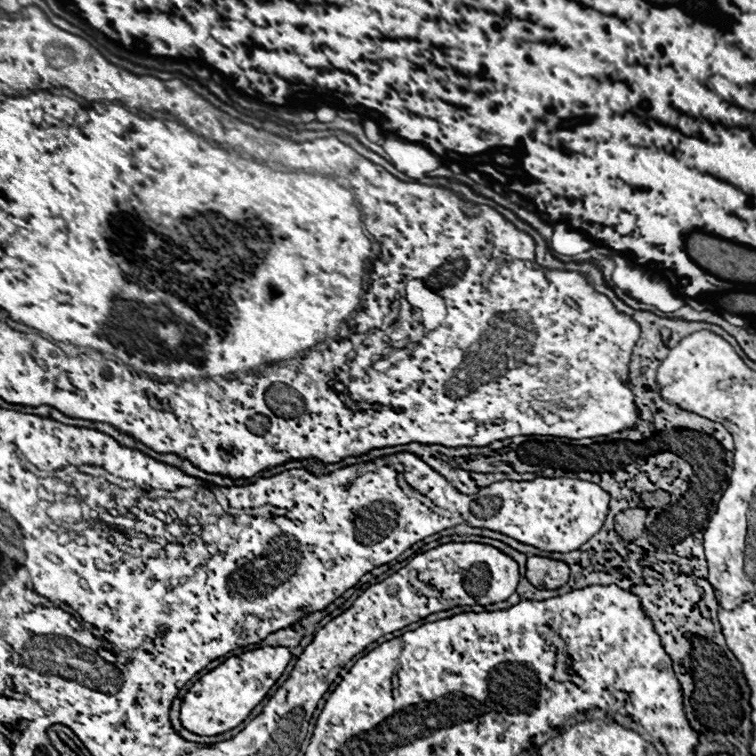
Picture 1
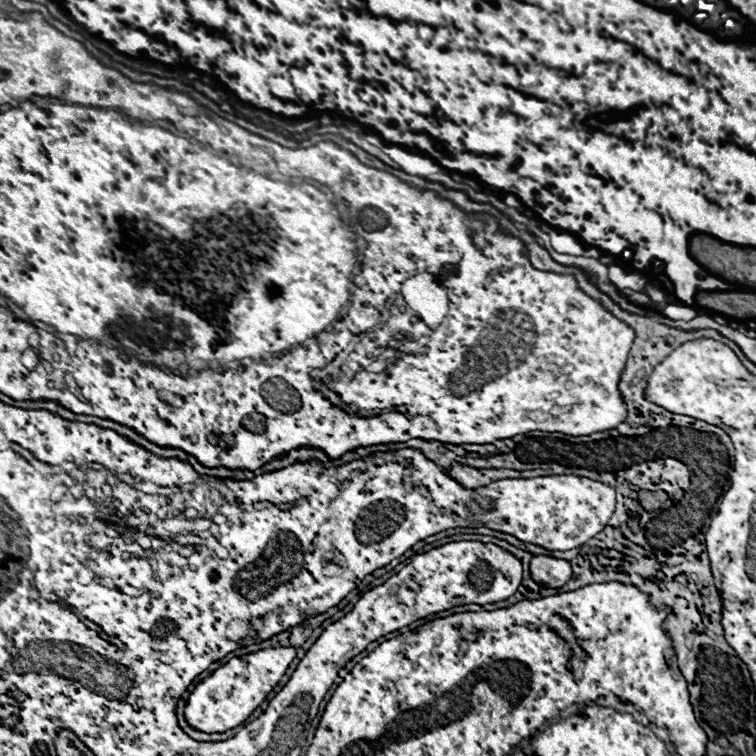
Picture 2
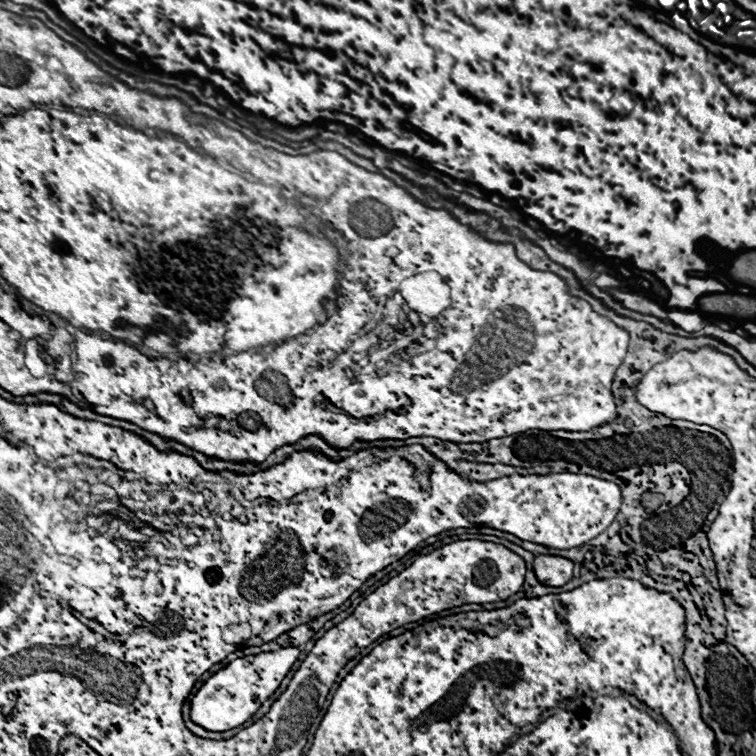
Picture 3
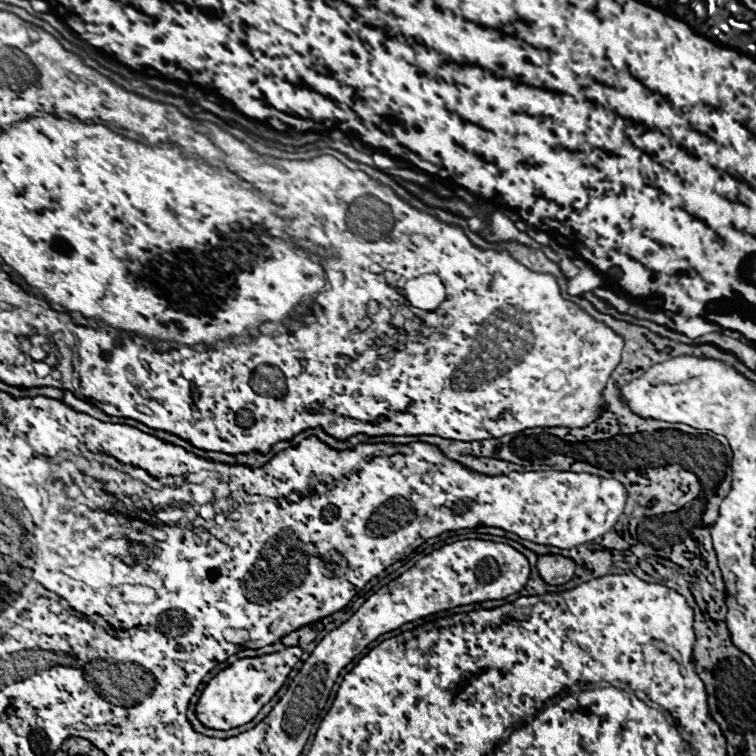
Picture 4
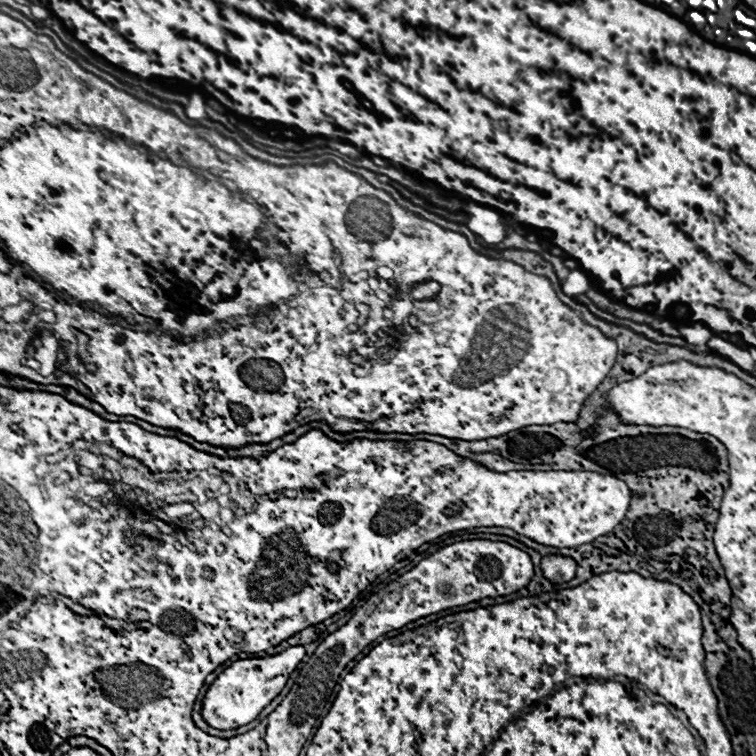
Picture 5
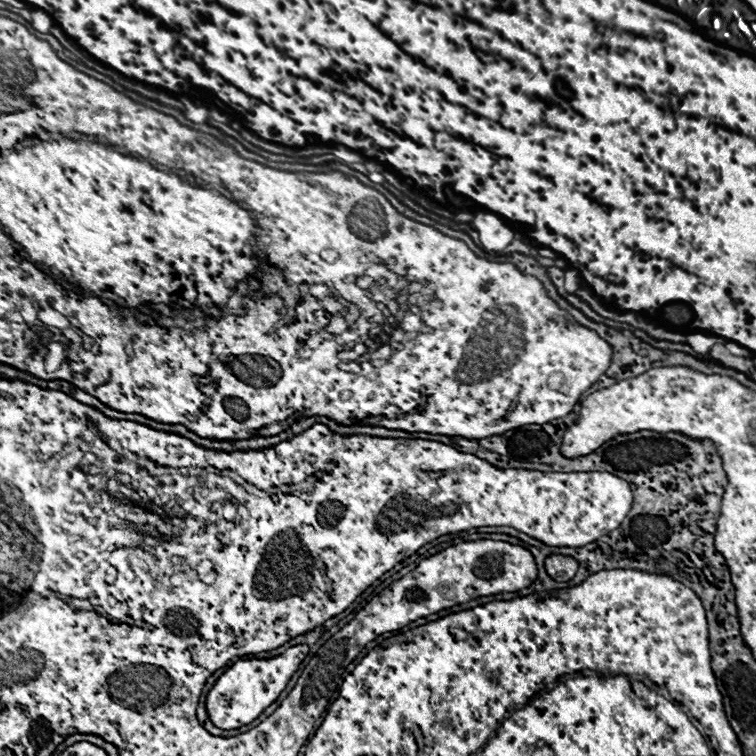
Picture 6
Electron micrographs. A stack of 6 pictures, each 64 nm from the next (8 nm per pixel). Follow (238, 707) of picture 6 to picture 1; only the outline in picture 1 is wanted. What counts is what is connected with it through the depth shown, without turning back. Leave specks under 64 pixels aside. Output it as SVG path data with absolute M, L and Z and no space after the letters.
M266 646L252 652L244 652L240 658L228 658L224 664L202 676L188 690L180 708L182 726L200 736L214 736L236 728L264 700L264 696L282 676L290 658L292 652L284 646Z

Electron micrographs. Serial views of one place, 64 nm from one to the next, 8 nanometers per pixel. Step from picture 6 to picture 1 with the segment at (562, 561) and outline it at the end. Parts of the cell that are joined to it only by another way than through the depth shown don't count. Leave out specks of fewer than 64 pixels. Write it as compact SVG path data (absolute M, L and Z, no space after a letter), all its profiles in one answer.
M530 556L526 562L526 578L540 588L540 584L548 590L560 588L570 578L570 568L566 562L542 558L542 556Z

